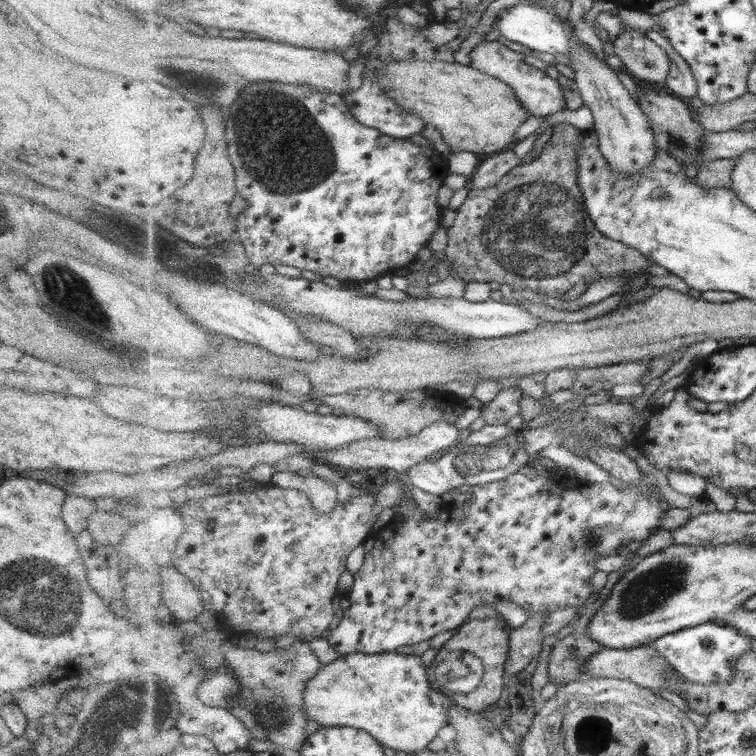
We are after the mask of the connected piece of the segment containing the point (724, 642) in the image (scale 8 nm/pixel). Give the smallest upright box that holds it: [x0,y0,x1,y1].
[654,622,751,685]

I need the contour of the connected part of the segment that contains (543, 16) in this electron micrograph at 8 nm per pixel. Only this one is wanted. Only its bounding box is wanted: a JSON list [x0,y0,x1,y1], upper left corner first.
[496,2,572,55]

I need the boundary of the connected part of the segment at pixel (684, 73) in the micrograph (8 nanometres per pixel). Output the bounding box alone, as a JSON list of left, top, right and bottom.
[647,31,698,98]

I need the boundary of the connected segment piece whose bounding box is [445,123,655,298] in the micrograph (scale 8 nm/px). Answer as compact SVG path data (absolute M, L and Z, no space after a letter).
M568 123L553 127L552 147L534 161L515 167L496 185L485 190L472 189L456 212L454 225L448 229L447 258L453 262L453 270L467 282L499 281L509 284L513 290L529 289L541 295L559 298L571 290L577 282L647 275L649 266L655 265L639 250L621 242L610 240L597 229L581 191L576 148L586 131Z

